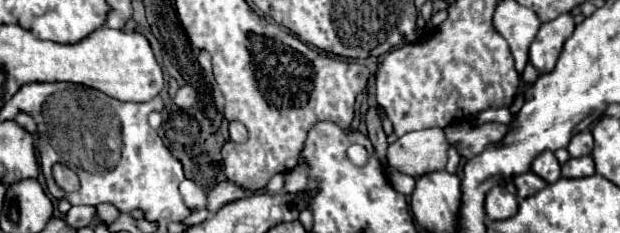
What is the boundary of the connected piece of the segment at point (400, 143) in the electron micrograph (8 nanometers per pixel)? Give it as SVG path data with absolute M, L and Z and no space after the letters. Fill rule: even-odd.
M429 127L399 137L387 147L387 165L411 177L445 169L449 143L441 127Z

